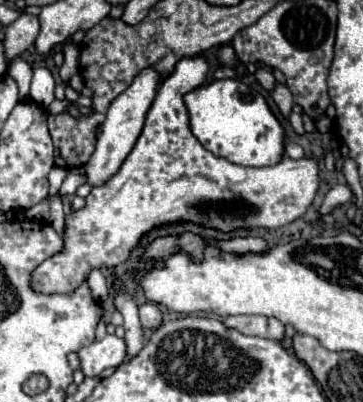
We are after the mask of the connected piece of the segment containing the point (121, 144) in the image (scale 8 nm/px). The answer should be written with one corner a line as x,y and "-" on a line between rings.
145,67
143,71
139,71
135,75
133,83
121,95
117,95
113,99
113,103
109,105
95,151
89,157
89,161
85,163
87,181
91,185
105,183
105,179
109,179
109,175
113,175
113,171
117,171
117,167
121,167
121,159
125,159
125,155
129,155
129,151
133,149
133,143
137,141
137,135
141,135
141,127
145,125
145,115
155,99
159,81
161,81
159,71
155,71
155,67

